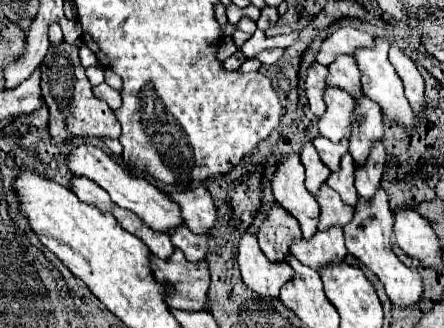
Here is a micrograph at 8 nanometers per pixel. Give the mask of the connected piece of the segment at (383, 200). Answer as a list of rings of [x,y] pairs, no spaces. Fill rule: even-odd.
[[[380,188],[380,192],[374,196],[374,200],[370,200],[370,202],[358,200],[356,216],[352,218],[348,228],[344,228],[346,248],[352,256],[356,256],[366,268],[370,268],[380,278],[380,282],[384,284],[386,294],[394,306],[410,308],[422,300],[424,284],[422,284],[420,272],[402,264],[400,258],[394,254],[394,250],[392,250],[392,224],[394,224],[394,216],[388,208],[386,192]]]

